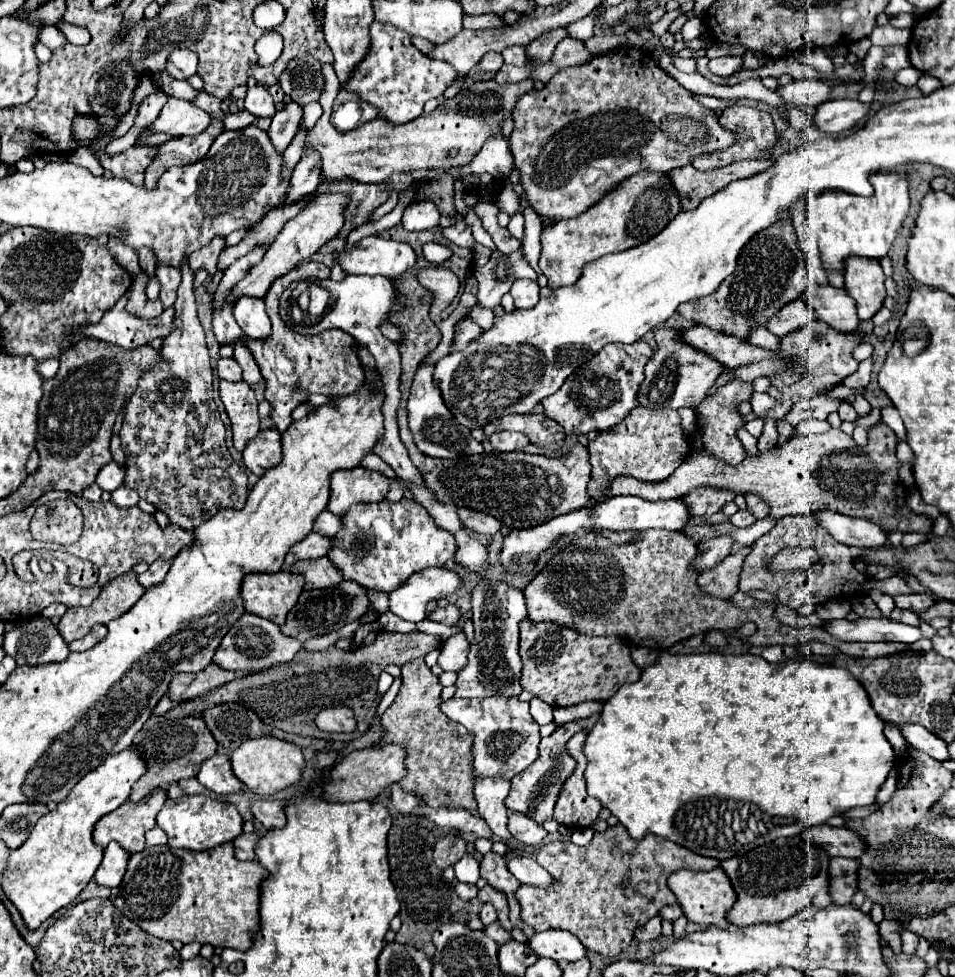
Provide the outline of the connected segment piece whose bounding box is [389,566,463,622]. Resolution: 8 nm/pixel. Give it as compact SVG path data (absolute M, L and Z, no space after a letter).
M445 566L425 568L411 574L397 590L389 594L389 610L409 622L419 622L425 616L425 606L431 600L451 598L463 588L463 580L457 572Z

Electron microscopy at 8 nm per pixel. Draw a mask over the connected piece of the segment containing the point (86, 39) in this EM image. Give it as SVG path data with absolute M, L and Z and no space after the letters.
M61 20L59 28L61 28L61 32L65 34L65 38L67 38L71 44L83 44L83 46L85 46L85 44L91 42L91 34L89 34L87 28L83 28L83 26L67 24L67 22Z

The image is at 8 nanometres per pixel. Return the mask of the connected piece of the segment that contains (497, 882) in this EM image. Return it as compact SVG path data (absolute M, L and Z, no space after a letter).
M487 852L481 860L481 876L497 890L505 890L505 894L509 904L509 918L514 926L522 928L527 940L530 941L535 931L532 927L523 923L520 912L521 907L515 897L515 890L521 886L519 880L507 870L507 864L503 860L503 856Z

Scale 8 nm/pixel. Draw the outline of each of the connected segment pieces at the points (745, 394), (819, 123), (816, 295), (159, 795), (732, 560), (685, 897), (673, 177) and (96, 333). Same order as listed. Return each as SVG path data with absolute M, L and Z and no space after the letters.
M731 380L725 386L717 388L713 394L709 394L699 406L693 408L695 416L699 418L699 438L703 444L703 450L713 456L715 460L721 460L725 464L739 464L743 462L743 458L747 456L739 438L737 438L737 430L745 428L747 420L745 416L739 412L739 406L743 402L749 402L753 396L753 386L751 382L741 382L741 380Z
M829 100L817 108L815 128L825 134L839 134L843 130L853 128L861 118L867 116L871 104L863 104L859 100Z
M811 284L803 296L809 302L813 314L817 314L817 318L829 324L833 330L843 334L853 334L859 330L861 320L857 316L855 302L847 296L845 290Z
M163 788L151 790L141 802L127 802L117 810L105 814L93 830L93 840L99 846L119 842L129 854L145 848L145 832L155 828L155 816L163 808L167 792Z
M749 548L739 550L735 554L729 554L723 562L719 562L713 570L703 572L697 578L697 586L701 592L713 596L713 598L731 598L737 592L737 582L739 582L739 572L743 566L743 558L747 556Z
M717 868L709 872L691 872L691 870L679 870L673 876L669 876L669 888L677 896L679 906L685 912L685 918L697 924L715 924L715 926L727 926L727 912L737 902L737 894L727 878L727 874Z
M741 160L741 162L733 162L729 166L707 170L707 172L695 170L693 166L685 166L685 168L671 170L669 180L679 196L681 208L693 210L699 206L699 202L703 198L715 194L717 190L725 188L733 180L749 178L749 176L765 170L765 166L769 166L769 162L771 160Z
M130 289L119 299L119 302L97 322L95 326L85 326L73 336L73 342L79 342L85 336L93 336L97 340L105 340L117 344L125 350L135 350L139 346L149 344L155 338L165 338L175 328L175 310L167 308L161 316L151 320L141 320L131 316L126 310Z

